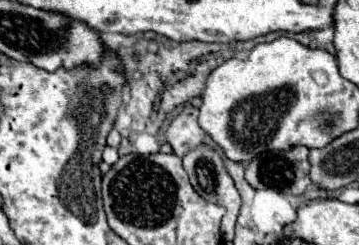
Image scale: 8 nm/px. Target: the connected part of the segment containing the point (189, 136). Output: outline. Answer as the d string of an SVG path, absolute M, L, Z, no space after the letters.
M190 103L184 105L182 113L176 115L166 129L166 139L178 157L184 157L190 149L198 147L204 137L206 131L198 125L198 109Z

